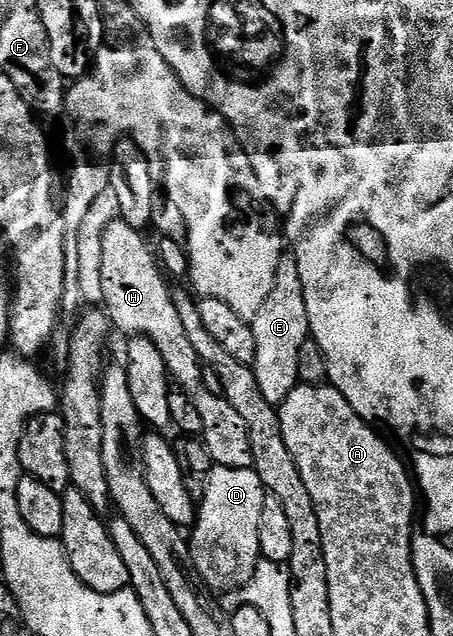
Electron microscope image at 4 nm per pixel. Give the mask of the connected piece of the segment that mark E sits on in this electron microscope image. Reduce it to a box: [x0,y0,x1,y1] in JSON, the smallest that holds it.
[250,254,311,405]

